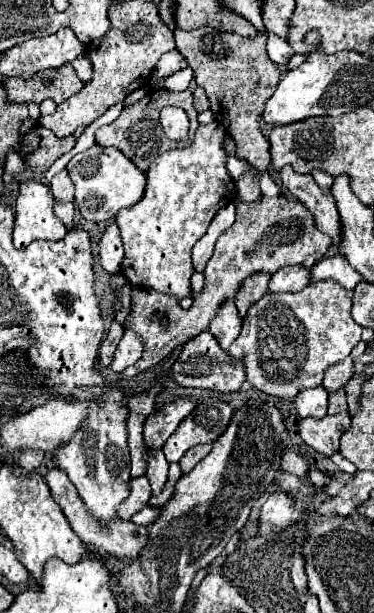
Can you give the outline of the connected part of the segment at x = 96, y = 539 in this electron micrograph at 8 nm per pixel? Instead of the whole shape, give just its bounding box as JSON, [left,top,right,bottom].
[45,469,147,559]

